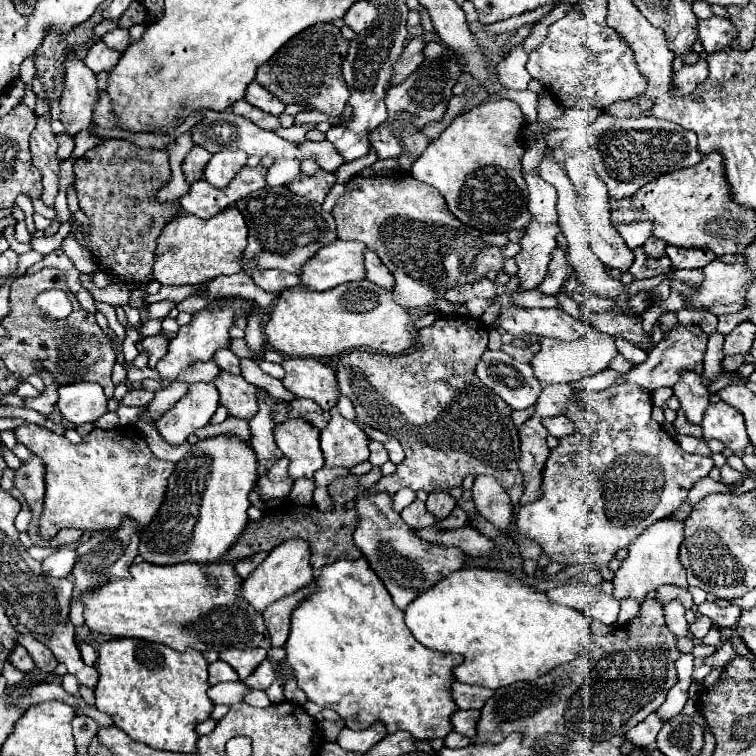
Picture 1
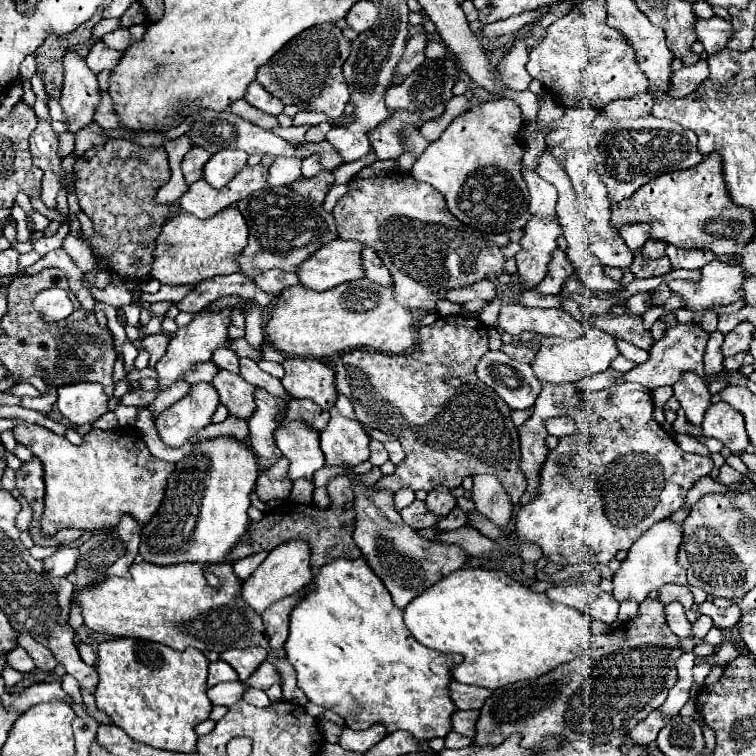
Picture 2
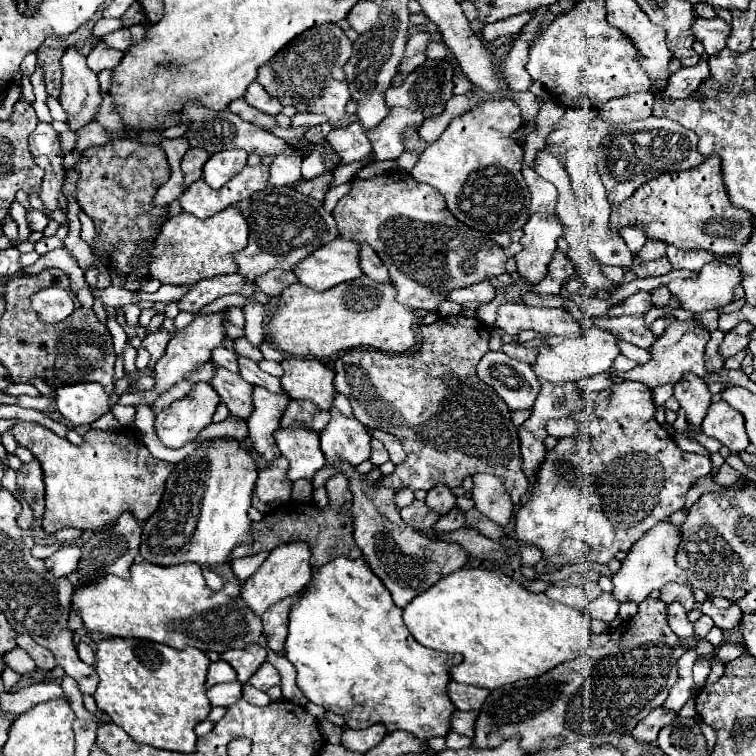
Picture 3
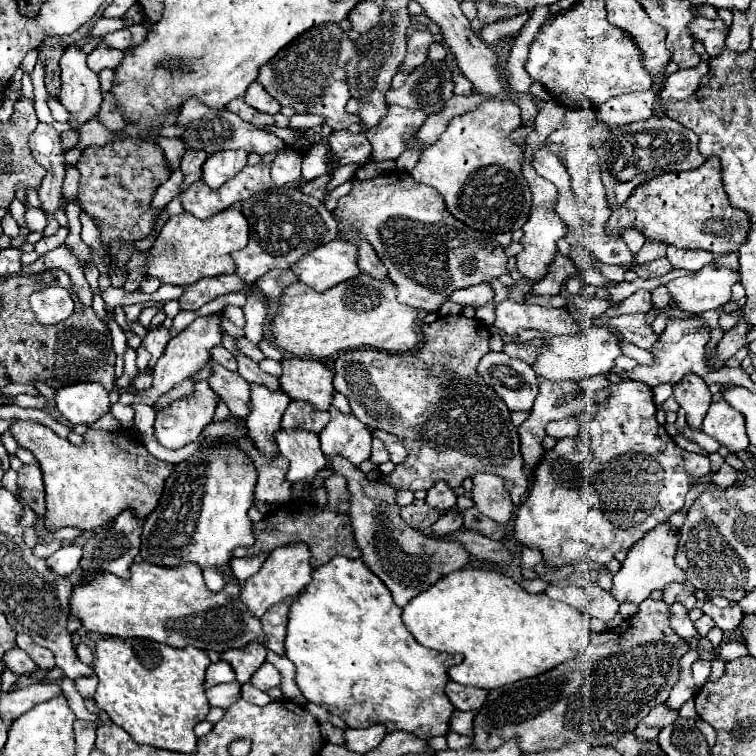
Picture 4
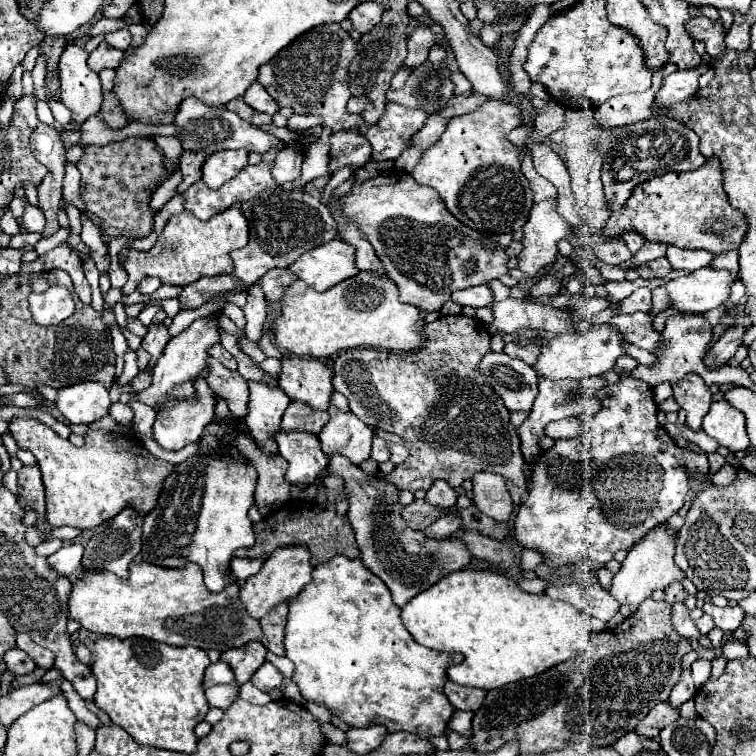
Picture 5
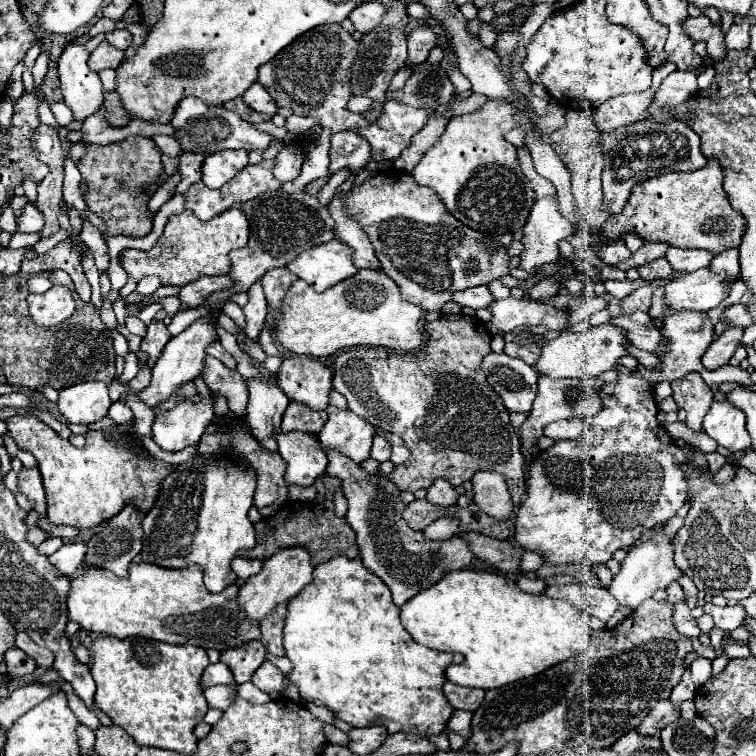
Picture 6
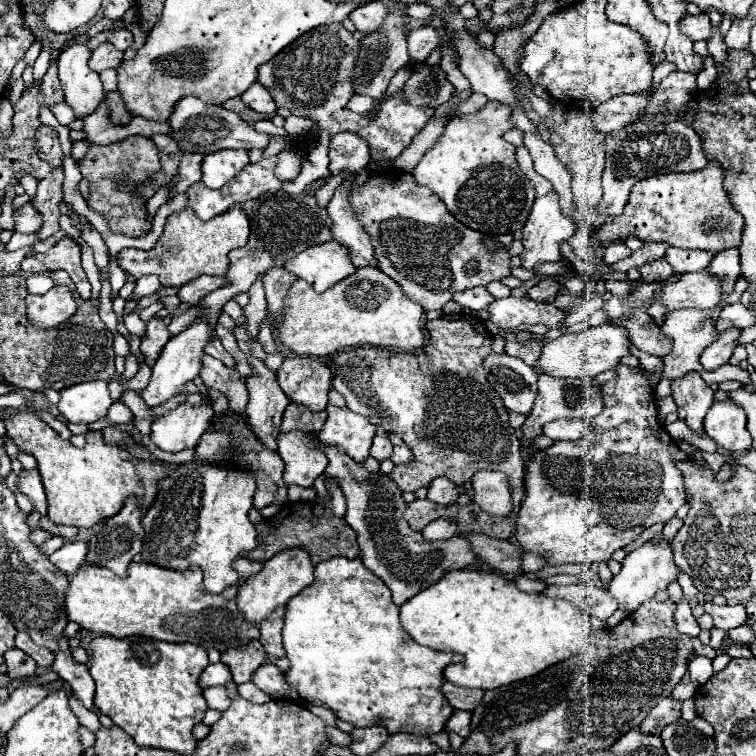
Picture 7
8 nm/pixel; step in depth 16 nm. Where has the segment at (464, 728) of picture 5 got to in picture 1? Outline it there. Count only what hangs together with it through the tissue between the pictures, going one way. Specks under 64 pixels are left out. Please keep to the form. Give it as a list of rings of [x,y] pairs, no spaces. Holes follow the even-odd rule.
[[[458,710],[458,712],[452,714],[454,730],[468,736],[468,738],[474,738],[478,718],[480,718],[480,710]]]

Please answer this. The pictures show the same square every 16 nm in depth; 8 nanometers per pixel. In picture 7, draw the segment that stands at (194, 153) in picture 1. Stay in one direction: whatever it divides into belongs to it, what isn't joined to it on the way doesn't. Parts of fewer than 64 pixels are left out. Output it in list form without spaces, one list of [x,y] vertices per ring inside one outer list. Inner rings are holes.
[[[188,152],[180,158],[180,168],[178,168],[180,180],[178,180],[178,184],[176,184],[176,188],[172,190],[170,196],[186,193],[188,188],[190,188],[194,182],[200,180],[200,176],[202,176],[202,174],[200,174],[202,158],[204,158],[204,154],[188,154]]]

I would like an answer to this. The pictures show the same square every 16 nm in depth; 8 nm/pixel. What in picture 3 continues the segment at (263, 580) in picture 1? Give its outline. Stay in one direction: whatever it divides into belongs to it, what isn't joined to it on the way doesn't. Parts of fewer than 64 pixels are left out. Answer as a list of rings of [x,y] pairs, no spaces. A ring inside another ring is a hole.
[[[288,542],[278,548],[274,548],[264,564],[242,584],[242,598],[246,604],[260,616],[264,614],[274,602],[296,596],[300,590],[304,590],[312,580],[312,568],[310,568],[310,548],[304,542]]]

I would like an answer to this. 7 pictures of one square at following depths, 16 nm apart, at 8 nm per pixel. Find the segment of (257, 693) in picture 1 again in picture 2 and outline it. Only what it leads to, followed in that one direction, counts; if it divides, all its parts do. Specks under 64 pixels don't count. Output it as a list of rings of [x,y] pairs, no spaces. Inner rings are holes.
[[[248,688],[246,694],[244,694],[244,700],[246,700],[248,704],[252,704],[252,706],[258,706],[258,708],[266,708],[266,706],[270,704],[266,692],[256,690],[256,688]]]

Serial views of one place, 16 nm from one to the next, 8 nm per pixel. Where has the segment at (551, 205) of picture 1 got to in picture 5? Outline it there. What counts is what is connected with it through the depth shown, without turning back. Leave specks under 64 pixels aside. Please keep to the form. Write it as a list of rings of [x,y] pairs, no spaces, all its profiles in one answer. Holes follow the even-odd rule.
[[[522,152],[522,174],[530,182],[530,188],[534,192],[534,204],[538,204],[542,200],[556,200],[554,184],[544,180],[544,178],[540,178],[540,174],[534,170],[532,160],[526,156],[526,152]]]

